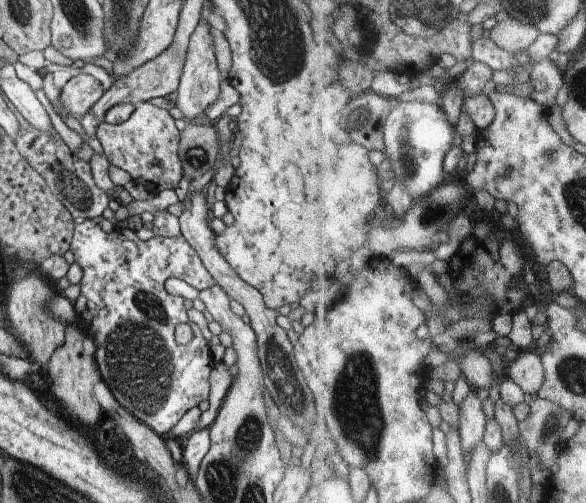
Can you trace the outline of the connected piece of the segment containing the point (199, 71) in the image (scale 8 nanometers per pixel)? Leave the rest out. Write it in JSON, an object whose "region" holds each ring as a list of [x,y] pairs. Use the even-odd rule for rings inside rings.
{"region":[[[202,17],[201,23],[194,29],[190,37],[185,65],[179,78],[178,95],[176,95],[175,103],[186,122],[194,122],[201,116],[206,115],[207,110],[216,104],[220,96],[220,85],[223,82],[220,81],[220,71],[218,70],[210,28],[212,27]]]}

